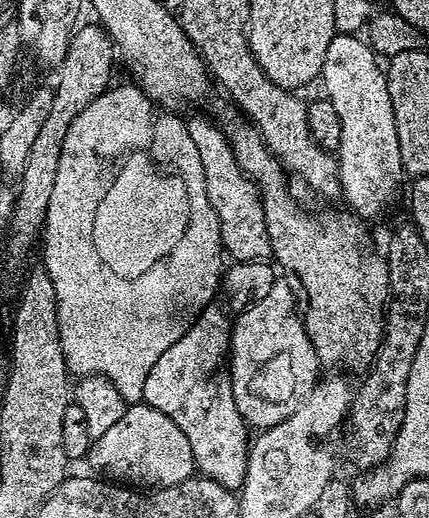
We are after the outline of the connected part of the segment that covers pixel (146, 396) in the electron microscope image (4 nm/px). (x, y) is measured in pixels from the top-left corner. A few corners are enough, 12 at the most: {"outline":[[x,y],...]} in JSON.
{"outline":[[205,306],[142,402],[201,477],[238,492],[252,438],[232,396],[232,318]]}

